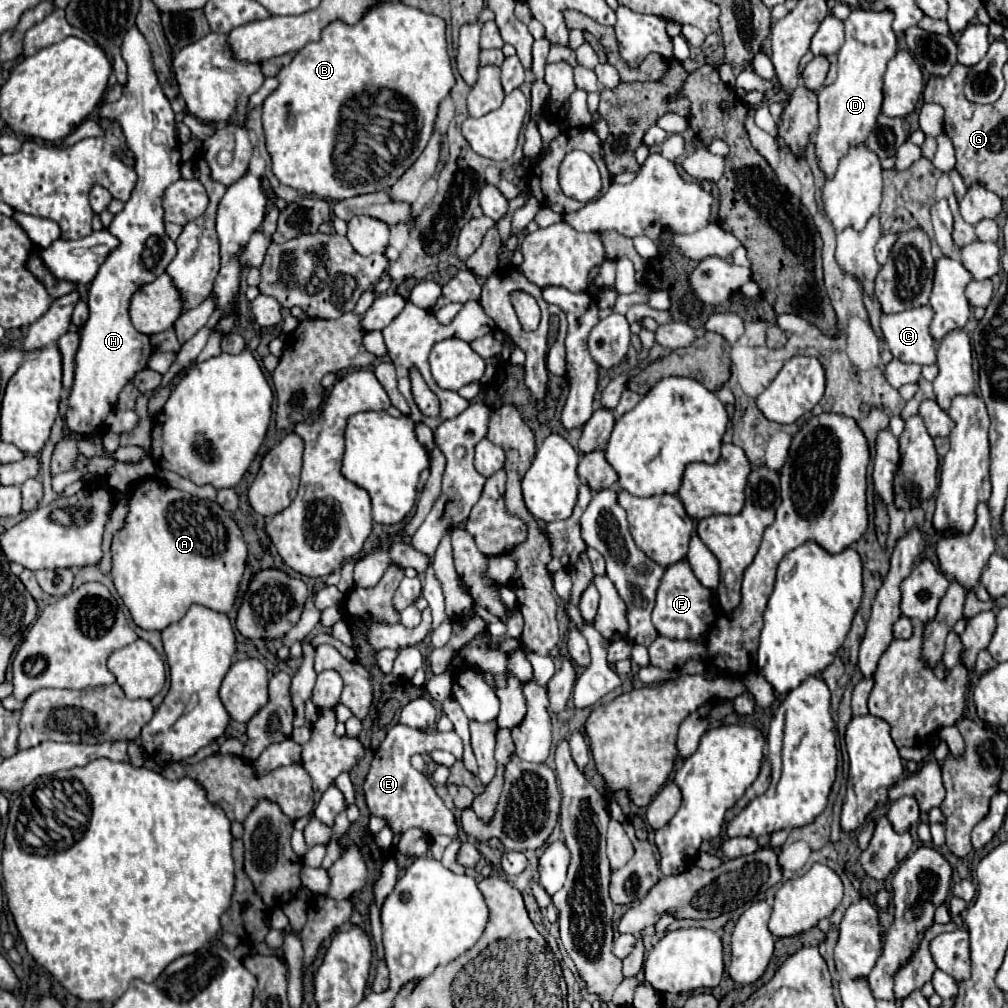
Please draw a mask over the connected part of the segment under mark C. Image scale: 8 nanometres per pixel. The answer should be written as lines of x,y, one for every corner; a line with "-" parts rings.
919,307
881,317
883,339
895,359
917,365
937,363
937,343
929,333
931,319
931,307

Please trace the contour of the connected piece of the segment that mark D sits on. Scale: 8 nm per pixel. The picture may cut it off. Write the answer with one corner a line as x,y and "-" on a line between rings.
853,9
845,19
845,43
839,49
837,79
819,93
819,129
815,147
819,167
827,179
833,175
847,149
863,143
877,123
883,101
883,75
889,59
897,53
897,37
891,29
891,23
891,11

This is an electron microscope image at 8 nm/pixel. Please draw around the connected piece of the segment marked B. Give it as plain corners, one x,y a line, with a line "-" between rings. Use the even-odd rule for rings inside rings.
401,1
375,3
353,27
341,19
329,23
321,31
321,39
307,43
293,57
291,65
279,71
277,79
279,87
263,103
263,129
267,151
273,161
273,173
283,185
335,201
359,195
361,191
373,193
389,189
425,149
433,135
439,101
445,99
455,85
445,49
445,21
-
383,87
403,95
415,107
415,117
407,123
407,145
395,145
395,159
389,171
379,169
377,163
375,169
369,165
363,173
353,171
355,165
337,159
334,149
341,103
361,91
377,93

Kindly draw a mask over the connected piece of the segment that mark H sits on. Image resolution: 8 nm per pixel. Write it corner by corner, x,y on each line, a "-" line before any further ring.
131,29
121,45
121,55
127,63
129,81
123,87
123,97
101,107
101,117
117,121
127,139
127,147
135,157
137,183
123,211
115,215
109,231
119,239
119,247
101,265
89,289
89,319
81,329
79,349
75,353
75,379
69,391
69,407
65,427
79,437
101,435
107,415
117,407
117,397
125,383
133,381
147,367
153,353
147,335
139,333
129,321
129,299
143,285
165,273
167,265
177,255
177,245
165,233
163,195
165,189
181,179
181,153
175,139
175,113
169,99
161,91
147,41
137,29

